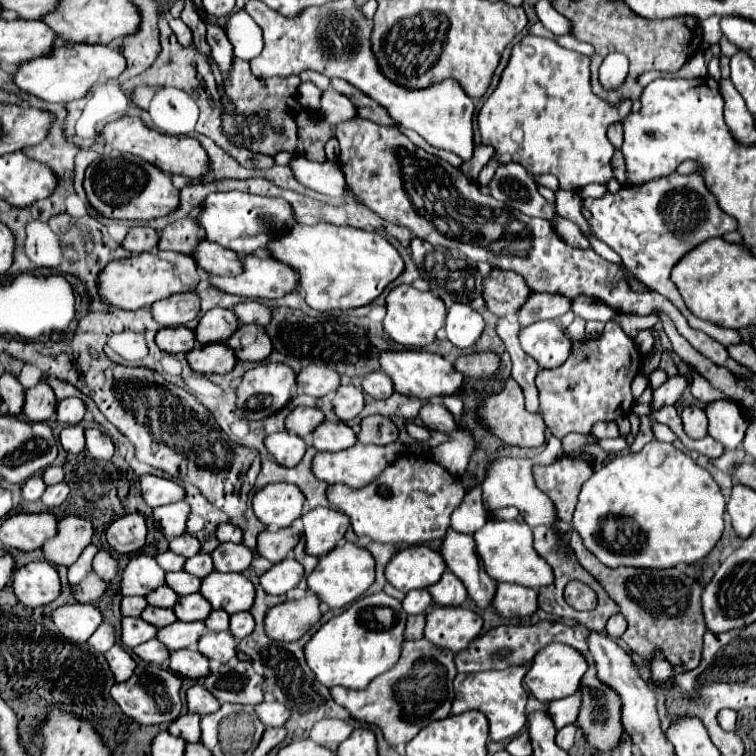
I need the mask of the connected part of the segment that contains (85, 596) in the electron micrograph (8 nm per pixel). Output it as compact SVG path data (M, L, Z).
M88 574L80 584L72 586L74 598L82 604L92 604L96 600L100 600L100 596L106 592L108 584L104 580L100 580L100 576L96 574Z

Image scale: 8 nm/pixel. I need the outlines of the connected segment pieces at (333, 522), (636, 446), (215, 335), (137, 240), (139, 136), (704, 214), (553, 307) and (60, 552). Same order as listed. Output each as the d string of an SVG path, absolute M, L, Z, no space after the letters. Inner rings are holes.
M314 508L302 516L306 552L314 556L328 554L336 544L342 542L346 530L350 528L348 516L332 508Z
M644 416L642 418L642 431L639 431L635 441L630 446L630 453L639 452L643 446L654 440L654 432L652 432L652 418Z
M212 308L206 312L196 328L196 340L200 344L214 344L214 342L226 342L232 332L236 332L236 326L240 322L236 320L236 314L226 308Z
M138 226L138 228L130 228L130 232L124 238L122 246L126 250L130 250L132 254L140 254L144 250L156 248L158 240L160 240L160 234L154 228L150 228L150 226Z
M124 116L124 118L118 118L116 122L110 122L102 130L102 138L114 150L136 154L136 156L148 160L150 164L156 164L160 170L164 170L168 174L182 174L182 176L190 176L190 178L204 178L206 176L206 150L202 148L202 144L198 140L174 138L168 134L160 134L160 132L144 126L144 122L140 118Z
M678 172L650 180L640 186L622 186L618 192L606 192L600 198L587 198L584 200L585 208L592 212L590 218L590 230L592 234L606 242L614 252L620 254L624 266L638 278L642 280L648 288L654 292L660 292L662 296L668 296L676 308L686 316L688 324L696 330L706 332L714 340L718 340L724 346L732 344L742 344L744 338L738 330L728 330L720 326L712 326L710 322L704 322L696 318L684 304L680 292L676 290L674 282L670 280L670 270L672 266L692 248L702 244L708 238L722 236L726 232L736 230L736 220L730 218L718 204L716 196L708 192L708 186L704 184L704 178L694 172L688 176L682 176ZM674 202L674 206L672 206ZM674 210L674 216L672 216ZM692 224L692 230L690 230Z
M530 294L528 300L524 302L524 308L520 308L520 312L516 314L520 328L526 328L534 322L540 320L552 320L562 316L564 312L570 310L570 300L560 296L560 294Z
M64 516L58 524L58 536L48 540L42 546L42 552L50 564L70 566L92 542L94 534L96 530L90 520L80 516Z

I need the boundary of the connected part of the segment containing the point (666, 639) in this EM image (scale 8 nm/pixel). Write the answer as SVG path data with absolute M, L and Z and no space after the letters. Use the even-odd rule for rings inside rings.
M578 534L570 536L570 546L582 568L586 568L604 586L608 596L620 606L622 616L628 620L628 630L622 634L622 640L628 644L632 652L648 660L654 648L660 648L664 656L682 670L694 670L700 664L706 624L700 612L702 586L698 584L698 580L690 578L678 568L668 570L644 570L626 566L608 568L600 564L600 560L596 560L596 556L592 556L592 552L588 552L582 546Z

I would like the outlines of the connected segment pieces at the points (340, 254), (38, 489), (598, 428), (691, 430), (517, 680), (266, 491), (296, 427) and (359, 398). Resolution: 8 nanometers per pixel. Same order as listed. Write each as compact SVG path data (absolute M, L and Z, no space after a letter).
M294 224L292 230L268 244L272 256L300 272L300 290L316 310L350 310L366 306L404 272L398 250L378 232L332 224Z
M32 476L24 486L22 486L22 498L24 500L40 500L40 496L44 494L46 484L42 480L42 476Z
M596 422L592 428L592 434L602 440L602 438L618 438L618 426L616 422Z
M686 406L680 416L682 416L684 432L690 438L704 438L708 434L706 432L708 420L706 420L706 414L704 414L704 410L700 406Z
M520 664L520 668L504 668L504 670L492 670L492 672L476 672L476 676L458 674L454 680L454 704L452 714L462 714L466 710L480 710L486 714L490 722L490 738L494 742L506 740L510 736L516 736L526 726L526 700L528 690L524 688L524 676L528 672L530 664Z
M268 484L252 500L254 514L268 528L286 528L302 516L304 494L294 484Z
M298 406L286 418L286 430L298 434L300 438L308 438L312 434L312 428L318 428L322 422L324 422L324 414L318 408Z
M340 386L334 396L334 412L342 422L352 420L364 408L364 392L354 386Z

